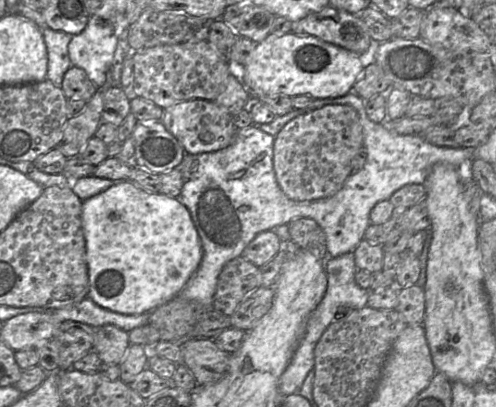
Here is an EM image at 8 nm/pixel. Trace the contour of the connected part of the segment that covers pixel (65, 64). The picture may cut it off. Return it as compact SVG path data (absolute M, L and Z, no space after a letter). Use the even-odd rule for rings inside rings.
M52 28L42 31L48 52L46 79L61 87L65 73L72 67L68 48L73 35Z

